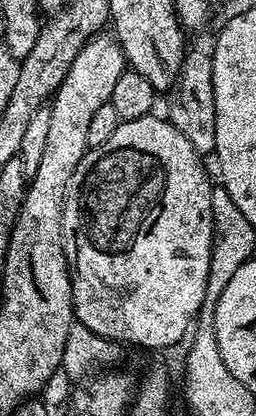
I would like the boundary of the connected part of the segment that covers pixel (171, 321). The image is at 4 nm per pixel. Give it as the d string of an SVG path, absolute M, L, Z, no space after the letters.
M153 114L125 120L102 142L102 146L89 148L82 162L74 170L74 178L70 178L70 186L66 186L66 198L62 210L62 234L64 235L64 253L68 259L68 271L72 274L72 311L75 319L85 324L96 335L119 342L121 345L137 344L140 348L172 348L184 335L189 335L194 321L200 312L206 295L207 275L210 271L212 250L212 216L211 188L213 181L208 180L208 172L204 169L205 161L199 152L194 150L190 138L182 134L172 125L171 120L163 115Z

